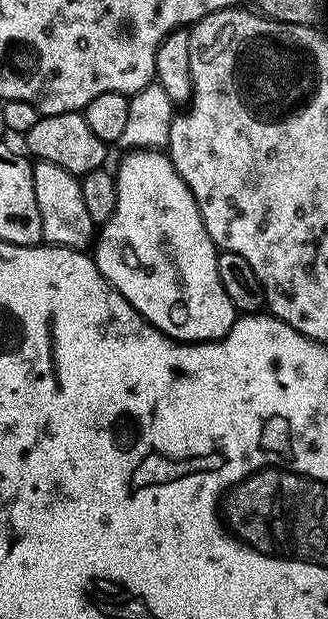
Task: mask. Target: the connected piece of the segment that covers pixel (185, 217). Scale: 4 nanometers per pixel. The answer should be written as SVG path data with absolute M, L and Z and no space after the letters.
M151 147L123 154L114 173L116 207L92 249L99 271L164 335L191 343L219 341L234 325L236 310L220 283L220 250L204 227L192 191L165 152Z

